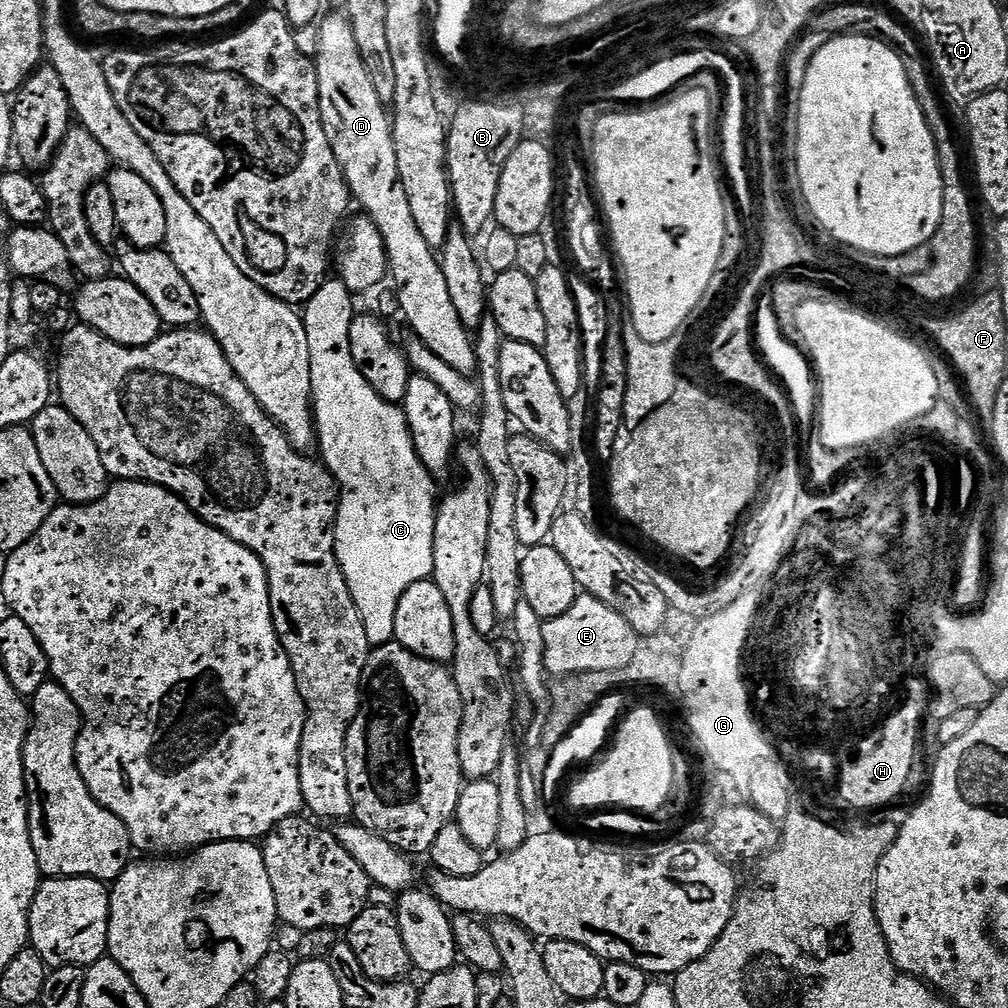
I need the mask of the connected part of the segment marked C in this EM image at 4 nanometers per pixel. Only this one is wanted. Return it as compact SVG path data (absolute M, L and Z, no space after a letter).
M329 278L325 280L322 286L318 286L318 294L314 294L314 298L310 298L310 302L303 305L302 315L306 326L306 343L310 346L310 382L312 383L312 402L316 426L315 439L318 441L318 448L320 444L321 454L319 453L319 455L322 457L322 463L335 478L340 494L340 509L336 515L336 557L338 558L338 566L346 578L346 586L354 598L354 606L358 606L362 626L366 626L368 643L375 646L390 644L395 641L394 618L398 614L398 602L402 602L402 594L406 594L406 590L410 590L410 586L414 586L414 582L422 582L432 575L434 570L434 526L436 525L436 513L438 511L438 495L436 496L437 481L418 458L418 450L414 450L414 438L410 434L410 426L404 417L403 407L400 404L391 404L390 401L382 399L378 390L374 390L374 386L370 386L370 382L366 382L366 378L362 378L362 370L358 370L358 366L354 362L354 354L350 354L350 326L354 319L352 300L354 300L354 294L345 286L343 280Z

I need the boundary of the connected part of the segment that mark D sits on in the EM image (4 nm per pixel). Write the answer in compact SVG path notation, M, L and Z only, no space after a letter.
M340 12L325 15L319 23L319 46L315 54L314 63L318 74L319 84L319 112L322 114L323 130L330 141L334 156L342 166L344 180L348 184L349 193L360 202L361 208L378 226L382 234L388 256L388 267L391 280L393 279L398 292L398 302L402 314L415 333L415 339L429 350L436 353L441 360L454 370L473 375L479 364L477 362L476 347L469 332L458 315L450 297L441 261L426 243L426 238L418 231L411 213L409 198L398 178L398 164L395 157L391 119L387 107L375 93L374 84L366 72L362 62L361 52L354 39L353 26L347 17Z

